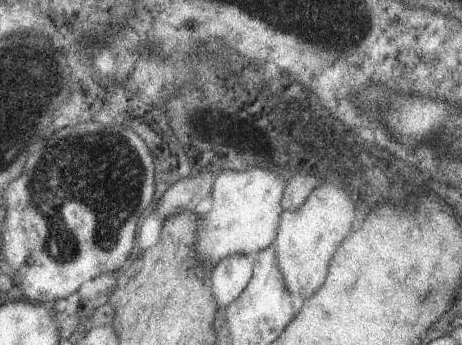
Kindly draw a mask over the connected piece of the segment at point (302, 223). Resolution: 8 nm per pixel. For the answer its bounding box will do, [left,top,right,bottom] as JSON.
[272,186,355,300]

